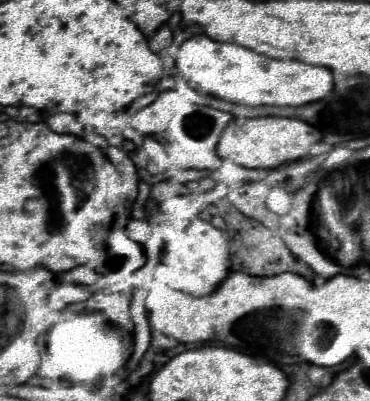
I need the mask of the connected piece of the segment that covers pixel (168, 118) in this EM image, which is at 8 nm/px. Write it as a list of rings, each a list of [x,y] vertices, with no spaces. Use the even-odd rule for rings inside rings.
[[[162,90],[152,104],[142,108],[130,120],[130,126],[138,130],[140,134],[156,138],[162,144],[172,144],[172,164],[174,166],[216,170],[222,162],[216,154],[216,144],[218,144],[222,130],[226,128],[230,120],[232,120],[232,114],[228,112],[186,102],[176,94],[176,90]]]

